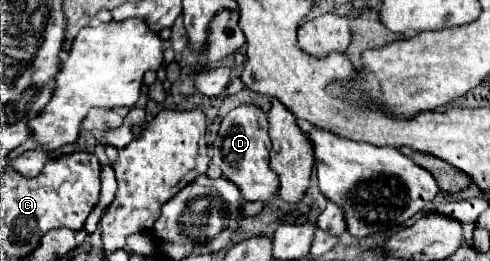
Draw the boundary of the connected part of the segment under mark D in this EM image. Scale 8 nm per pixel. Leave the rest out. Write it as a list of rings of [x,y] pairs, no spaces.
[[[240,105],[232,109],[220,123],[218,137],[214,139],[212,163],[222,169],[222,175],[234,181],[242,189],[244,201],[264,201],[270,203],[278,189],[278,175],[268,163],[270,159],[270,139],[268,139],[268,119],[266,111],[256,105]]]

